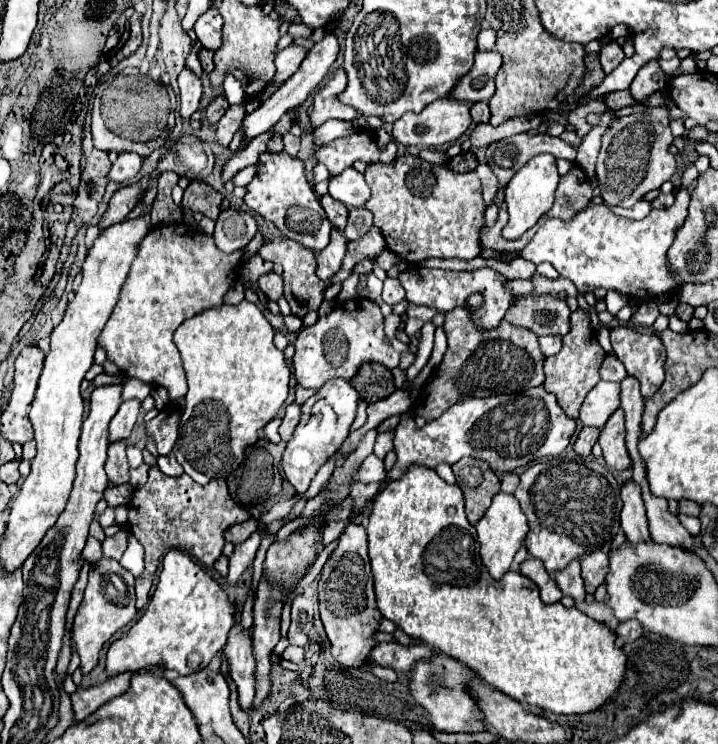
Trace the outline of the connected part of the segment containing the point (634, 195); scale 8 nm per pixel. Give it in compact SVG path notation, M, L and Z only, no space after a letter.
M646 107L624 117L616 117L602 135L602 147L596 161L598 193L606 205L632 207L648 191L658 189L676 171L676 159L670 153L672 131L668 127L668 107Z

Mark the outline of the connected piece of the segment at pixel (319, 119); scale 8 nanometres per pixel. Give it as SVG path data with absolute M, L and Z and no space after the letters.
M340 67L334 71L332 79L326 81L326 85L314 93L314 111L310 115L312 127L320 127L328 119L340 119L340 121L354 121L358 119L358 111L354 107L342 105L338 101L338 95L346 89L346 71Z

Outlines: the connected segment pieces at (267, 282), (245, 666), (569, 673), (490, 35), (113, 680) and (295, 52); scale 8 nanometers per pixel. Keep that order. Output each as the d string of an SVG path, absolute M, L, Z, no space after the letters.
M274 271L272 273L266 273L258 279L258 287L262 289L262 293L272 299L272 301L278 301L282 297L282 279L280 275L276 275Z
M236 621L236 625L232 627L228 643L222 653L228 663L228 675L238 687L238 705L240 709L248 711L252 705L252 691L254 691L252 667L256 667L256 663L252 663L252 639L248 631L242 631L240 621Z
M412 465L412 467L408 467L408 471L400 479L386 483L382 493L378 493L378 497L374 499L372 513L368 517L366 533L368 533L368 555L370 555L372 573L374 573L378 609L386 619L394 621L410 637L416 637L416 639L432 645L434 649L458 659L460 663L472 667L478 673L478 677L482 677L486 683L490 683L498 691L504 691L508 697L512 697L520 703L526 703L526 705L538 705L538 707L552 711L552 713L558 713L558 715L582 715L582 713L598 711L604 703L614 699L614 695L618 693L620 685L624 683L626 653L620 647L616 649L616 633L610 631L604 623L598 623L592 617L588 617L586 613L578 611L576 607L566 609L562 603L552 603L552 605L542 603L538 587L530 579L520 575L518 571L508 571L500 581L494 581L488 575L488 571L484 571L484 565L480 563L480 555L478 555L478 547L476 547L476 531L466 519L464 495L460 491L460 487L448 485L444 479L438 477L438 473L434 469L422 467L422 465Z
M482 29L478 35L478 49L494 49L494 41L496 41L496 33L492 29Z
M120 673L114 675L110 679L106 679L104 683L90 687L90 689L78 689L76 693L70 695L72 703L72 711L74 711L74 719L76 721L84 721L90 713L94 713L102 703L106 703L108 699L124 693L128 689L132 673Z
M294 43L288 45L286 49L278 51L276 61L274 61L276 63L276 81L286 81L288 77L292 77L298 71L298 67L306 55L308 55L308 49L302 45L294 45Z

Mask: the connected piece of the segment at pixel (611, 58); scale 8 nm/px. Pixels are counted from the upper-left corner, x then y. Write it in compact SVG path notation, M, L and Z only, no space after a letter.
M616 41L604 45L600 51L600 63L602 63L604 73L612 73L622 63L622 59L624 59L624 51Z

